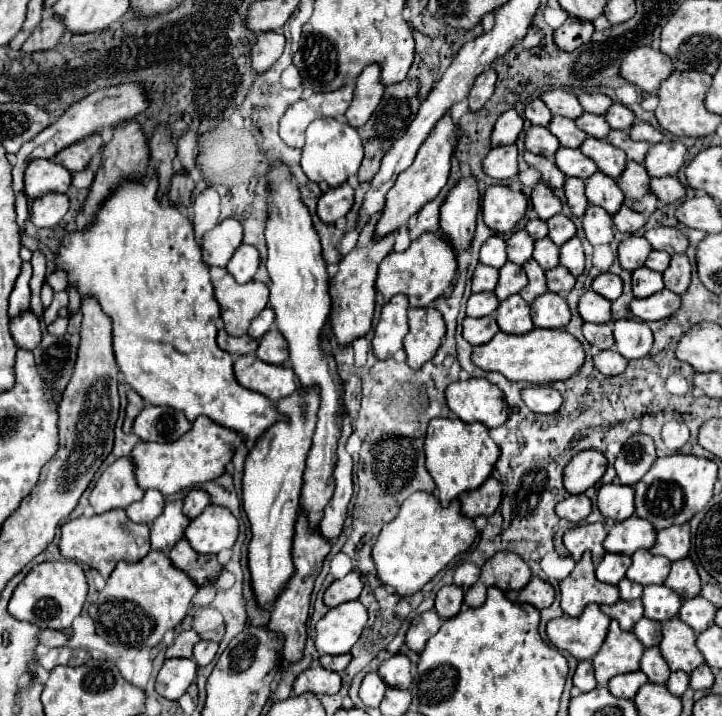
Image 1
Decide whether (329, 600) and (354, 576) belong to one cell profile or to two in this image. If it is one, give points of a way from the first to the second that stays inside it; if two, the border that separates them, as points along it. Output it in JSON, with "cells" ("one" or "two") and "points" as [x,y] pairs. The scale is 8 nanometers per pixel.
{"cells":"one","points":[[330,601],[350,591]]}

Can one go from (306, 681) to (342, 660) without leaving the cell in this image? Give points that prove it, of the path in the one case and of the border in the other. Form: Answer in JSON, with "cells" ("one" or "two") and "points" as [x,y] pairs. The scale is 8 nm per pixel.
{"cells":"two","points":[[317,664],[319,666],[324,667],[324,669],[329,669],[330,671],[337,671],[341,674]]}

